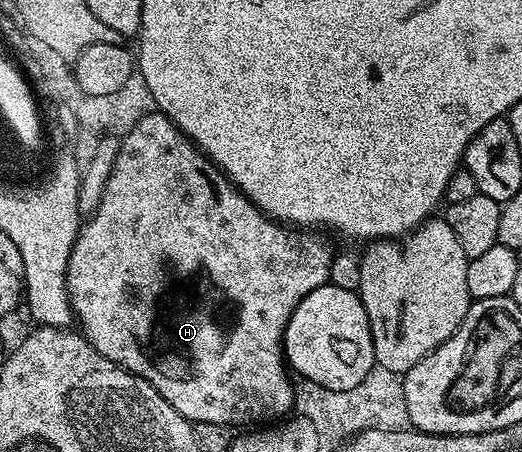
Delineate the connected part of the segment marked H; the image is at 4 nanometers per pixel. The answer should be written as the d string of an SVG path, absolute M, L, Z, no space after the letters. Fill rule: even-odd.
M149 113L140 116L140 119L133 122L128 128L128 136L120 139L120 151L117 153L117 159L114 161L112 172L106 181L105 191L101 195L100 204L97 205L96 211L87 216L86 222L81 226L80 233L76 237L76 259L70 259L72 262L72 291L76 291L76 306L72 308L73 316L78 320L79 330L85 339L91 343L92 348L98 353L102 353L102 357L106 357L110 361L114 361L120 367L124 367L132 375L141 375L150 385L154 385L154 389L158 389L158 393L162 393L162 397L166 397L166 401L170 401L170 405L174 405L174 409L189 423L199 425L201 423L223 423L229 428L240 427L236 429L244 429L249 425L268 425L273 421L280 421L285 418L293 410L293 380L288 380L290 376L289 368L286 366L284 358L284 334L286 333L286 325L290 321L290 317L294 313L294 309L302 301L302 297L306 297L310 293L314 293L314 289L323 287L329 282L332 273L332 264L334 262L333 252L328 252L328 247L319 239L316 233L301 233L299 230L293 229L291 226L276 222L269 215L265 215L263 211L257 209L255 205L248 200L248 196L243 195L229 181L228 176L196 146L192 140L187 139L182 133L182 129L178 129L178 125L174 125L174 121L170 121L159 113ZM96 251L124 251L124 255L120 255L120 271L124 271L124 275L120 275L120 283L140 283L140 287L108 287L108 283L112 283L112 271L116 271L116 259L112 259L112 255L96 255ZM108 295L112 295L112 299L120 299L120 303L108 303Z

